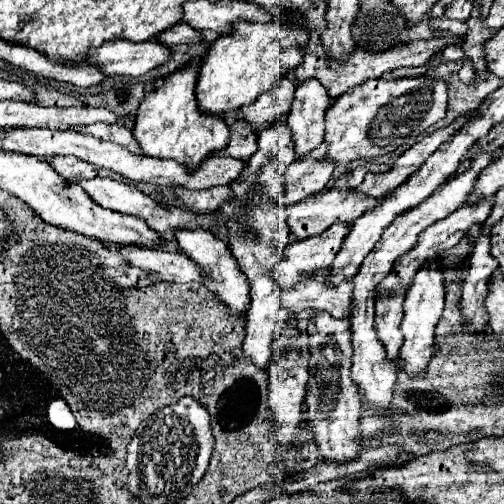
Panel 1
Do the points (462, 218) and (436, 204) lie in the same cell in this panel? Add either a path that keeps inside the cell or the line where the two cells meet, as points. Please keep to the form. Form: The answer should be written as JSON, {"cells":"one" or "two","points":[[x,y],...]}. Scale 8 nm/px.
{"cells":"two","points":[[418,239],[418,236],[426,228],[435,224],[438,220],[451,216],[452,212],[455,212],[458,208],[467,205]]}

